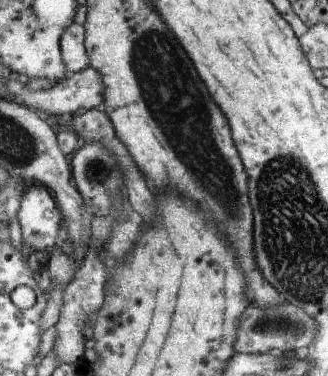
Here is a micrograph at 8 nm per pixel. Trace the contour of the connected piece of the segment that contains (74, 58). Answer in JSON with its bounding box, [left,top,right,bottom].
[62,22,92,75]

